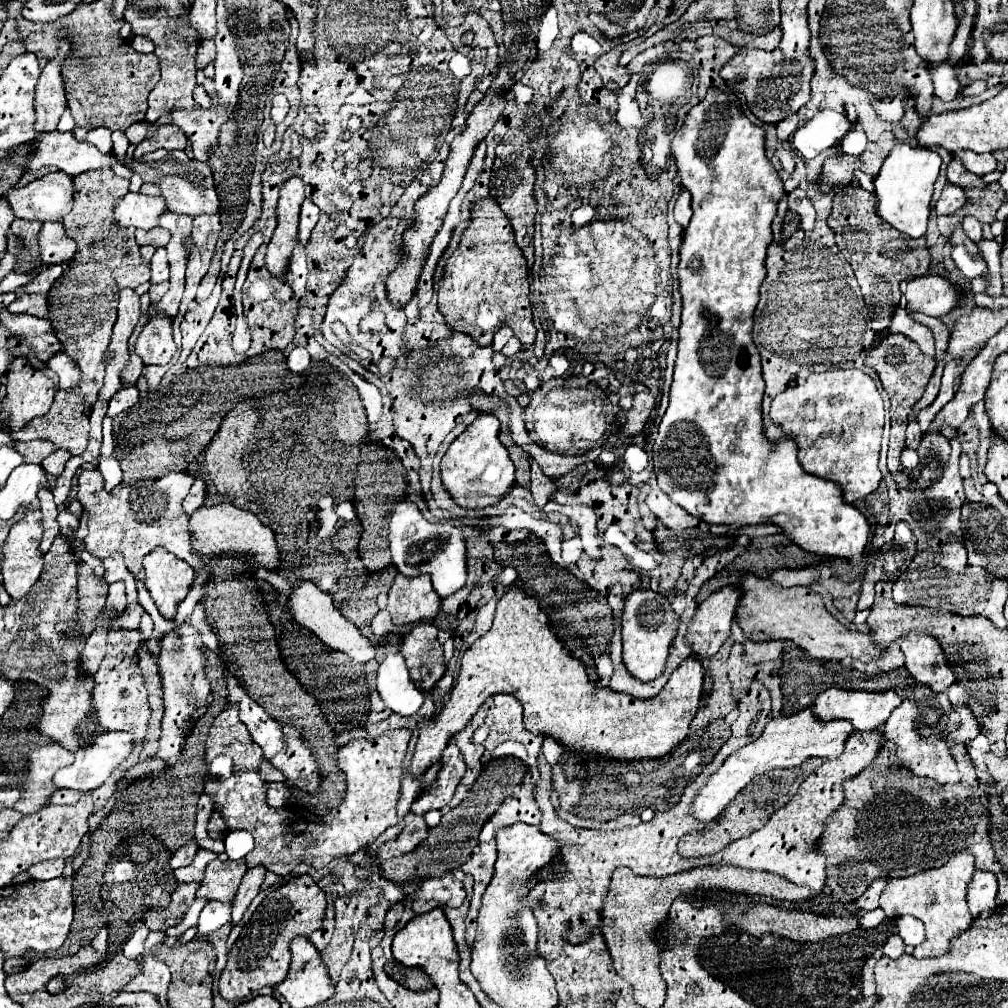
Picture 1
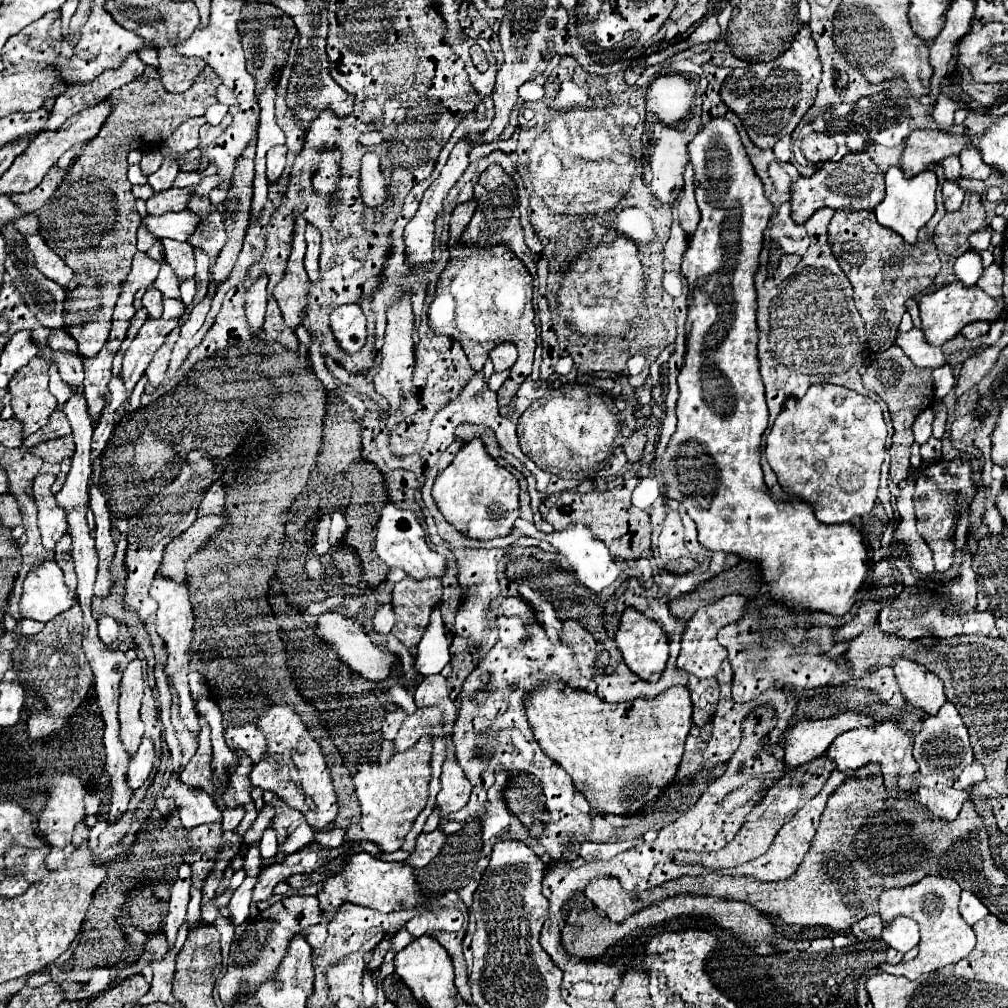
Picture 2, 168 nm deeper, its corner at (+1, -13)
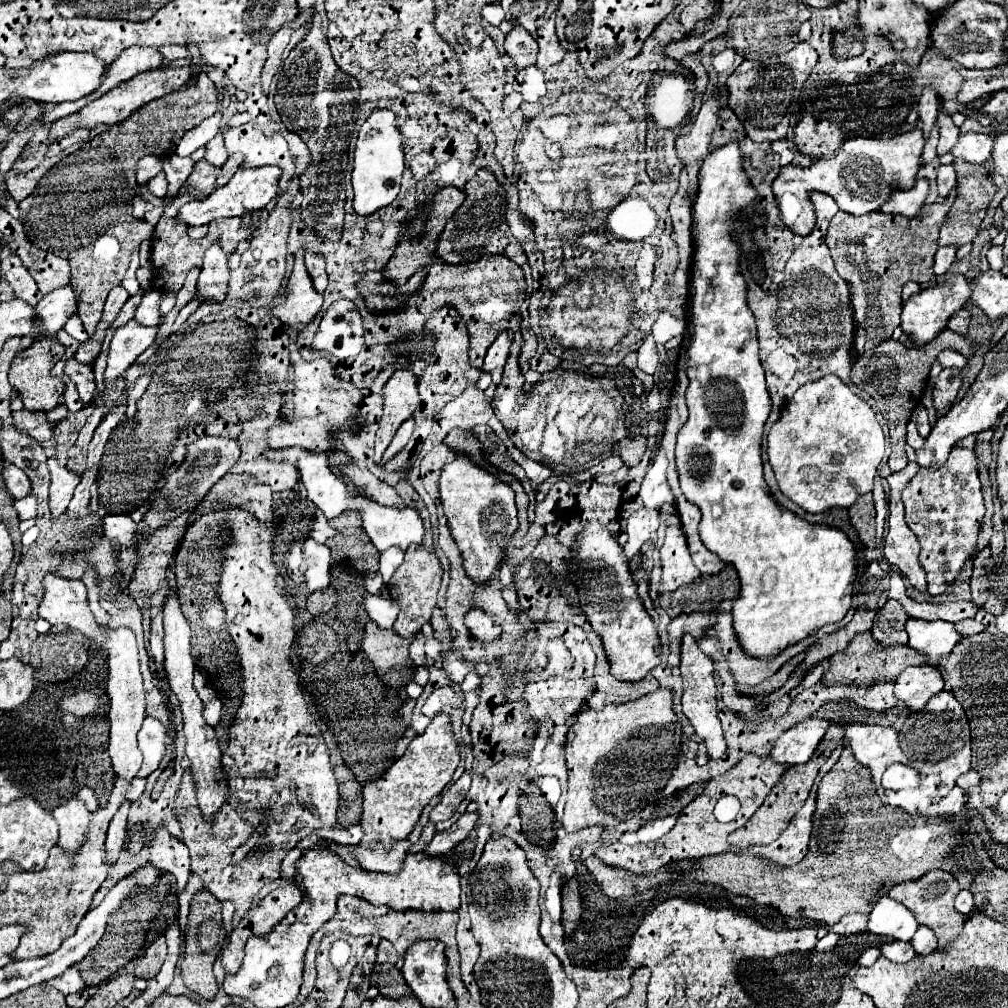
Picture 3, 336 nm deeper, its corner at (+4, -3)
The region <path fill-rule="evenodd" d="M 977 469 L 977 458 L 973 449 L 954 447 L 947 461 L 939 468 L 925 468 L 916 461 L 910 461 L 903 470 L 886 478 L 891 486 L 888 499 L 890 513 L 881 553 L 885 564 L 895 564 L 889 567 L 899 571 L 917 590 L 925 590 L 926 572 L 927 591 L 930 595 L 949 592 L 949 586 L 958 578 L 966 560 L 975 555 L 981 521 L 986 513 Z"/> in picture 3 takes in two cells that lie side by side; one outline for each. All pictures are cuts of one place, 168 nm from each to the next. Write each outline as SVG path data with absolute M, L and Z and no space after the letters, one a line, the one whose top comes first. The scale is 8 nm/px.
M954 447L941 467L919 468L902 490L905 521L919 540L919 560L927 573L927 591L932 596L949 592L949 586L958 578L966 560L975 555L981 521L986 513L977 469L973 449Z
M910 461L903 470L892 473L886 478L889 486L891 486L891 492L888 499L890 513L888 515L887 531L885 539L883 539L881 553L884 556L885 564L887 564L887 566L888 563L895 564L895 566L889 565L889 567L893 567L895 570L899 571L917 590L925 590L925 571L919 560L920 543L917 536L911 531L911 528L908 528L907 526L907 522L905 521L904 502L901 498L902 490L904 490L905 486L909 484L909 481L913 479L913 476L917 474L919 468L922 467L919 466L916 461Z

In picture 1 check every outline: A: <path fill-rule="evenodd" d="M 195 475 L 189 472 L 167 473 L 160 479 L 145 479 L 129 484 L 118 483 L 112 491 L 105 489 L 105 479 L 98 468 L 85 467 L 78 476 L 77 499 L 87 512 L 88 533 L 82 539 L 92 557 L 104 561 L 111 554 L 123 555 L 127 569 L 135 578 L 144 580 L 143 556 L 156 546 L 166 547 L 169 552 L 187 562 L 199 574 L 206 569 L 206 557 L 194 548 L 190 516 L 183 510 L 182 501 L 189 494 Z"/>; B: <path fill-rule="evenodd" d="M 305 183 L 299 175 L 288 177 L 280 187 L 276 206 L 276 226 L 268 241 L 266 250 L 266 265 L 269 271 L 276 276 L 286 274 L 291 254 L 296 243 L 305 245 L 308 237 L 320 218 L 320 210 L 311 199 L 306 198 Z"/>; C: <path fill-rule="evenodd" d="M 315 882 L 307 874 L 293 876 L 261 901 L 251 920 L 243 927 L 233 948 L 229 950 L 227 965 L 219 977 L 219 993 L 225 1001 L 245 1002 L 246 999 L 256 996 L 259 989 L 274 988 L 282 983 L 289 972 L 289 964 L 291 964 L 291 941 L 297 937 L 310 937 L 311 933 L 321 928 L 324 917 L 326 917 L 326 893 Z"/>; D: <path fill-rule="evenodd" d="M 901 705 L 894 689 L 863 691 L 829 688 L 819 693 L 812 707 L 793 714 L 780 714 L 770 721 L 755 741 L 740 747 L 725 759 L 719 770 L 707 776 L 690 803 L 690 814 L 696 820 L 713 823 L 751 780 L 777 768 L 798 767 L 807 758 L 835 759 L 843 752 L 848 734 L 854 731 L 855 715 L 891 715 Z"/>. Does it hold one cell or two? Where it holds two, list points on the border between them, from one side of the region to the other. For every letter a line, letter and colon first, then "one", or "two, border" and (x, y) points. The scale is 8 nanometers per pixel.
A: one
B: two, border (306, 198), (300, 204), (297, 224), (298, 242)
C: one
D: two, border (812, 707), (812, 712), (823, 720), (846, 719), (850, 723)

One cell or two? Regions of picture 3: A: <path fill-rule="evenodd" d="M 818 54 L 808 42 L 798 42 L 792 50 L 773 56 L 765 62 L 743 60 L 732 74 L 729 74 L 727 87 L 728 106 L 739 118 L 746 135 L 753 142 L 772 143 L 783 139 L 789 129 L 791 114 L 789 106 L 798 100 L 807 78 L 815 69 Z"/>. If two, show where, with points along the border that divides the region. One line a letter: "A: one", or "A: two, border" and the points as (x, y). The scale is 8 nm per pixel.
A: one

